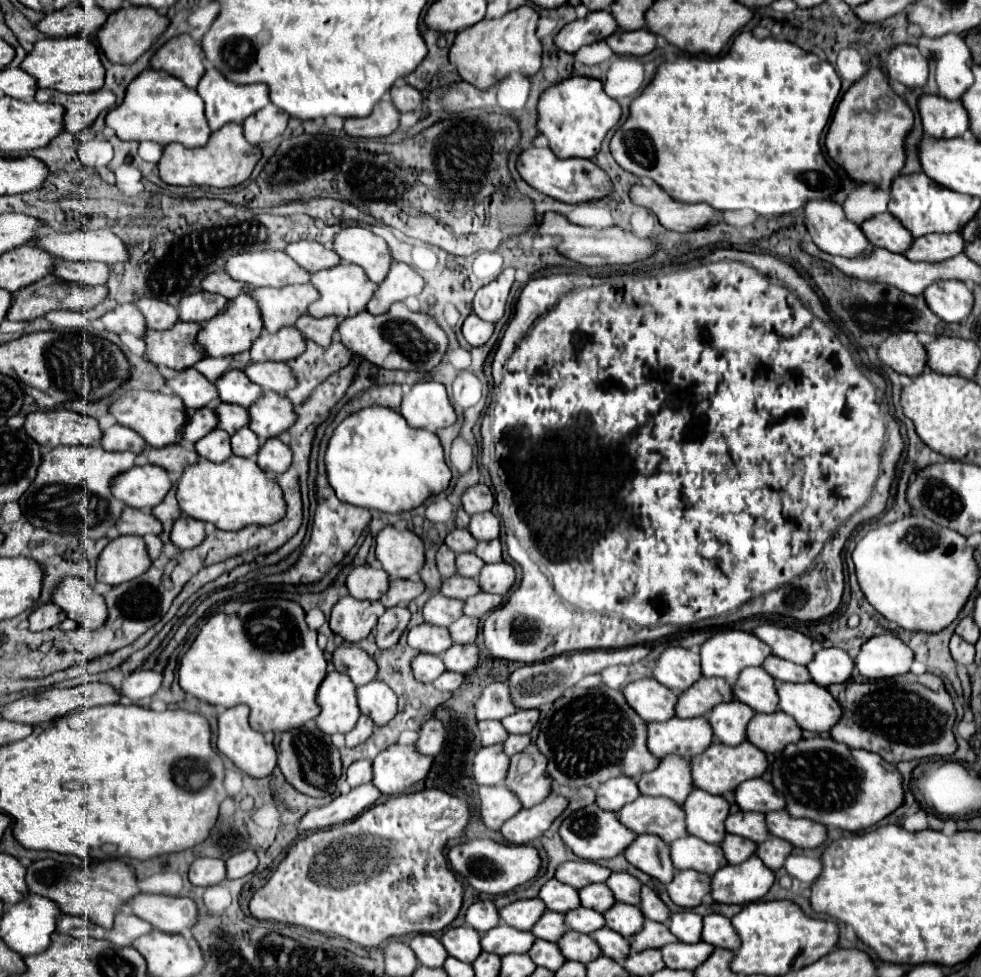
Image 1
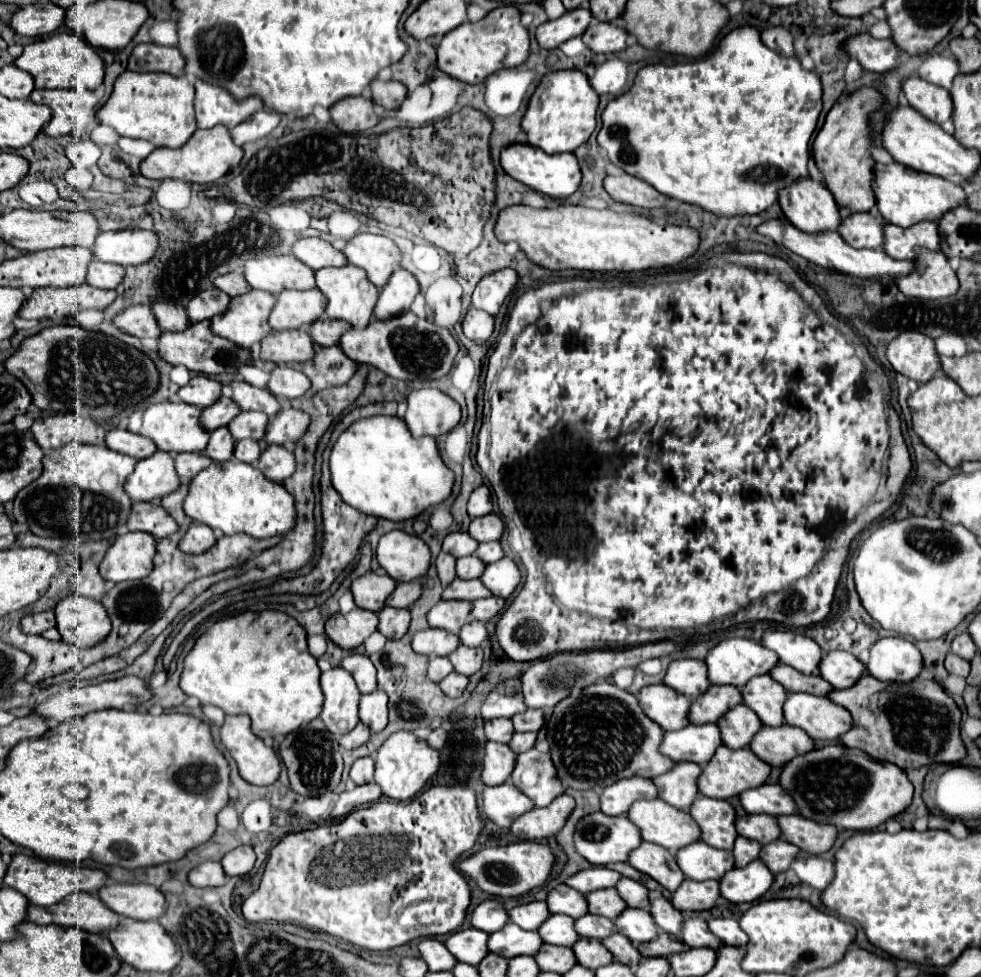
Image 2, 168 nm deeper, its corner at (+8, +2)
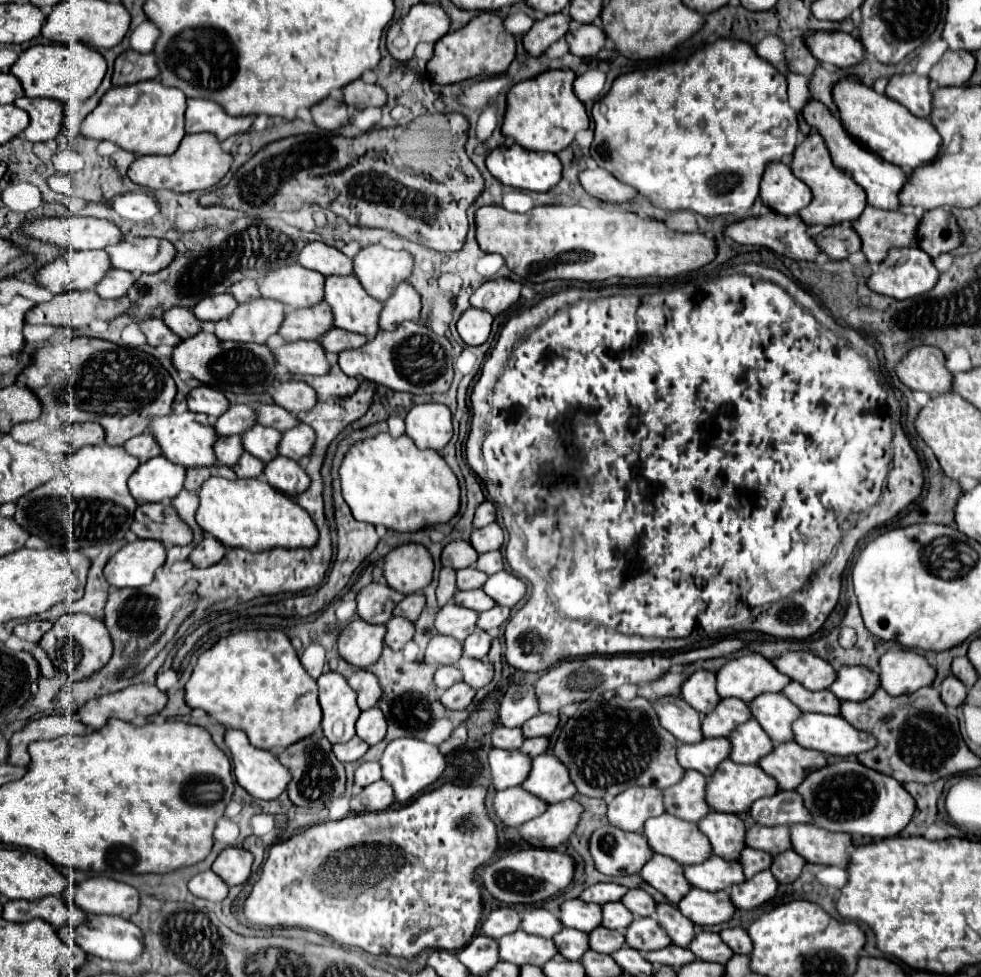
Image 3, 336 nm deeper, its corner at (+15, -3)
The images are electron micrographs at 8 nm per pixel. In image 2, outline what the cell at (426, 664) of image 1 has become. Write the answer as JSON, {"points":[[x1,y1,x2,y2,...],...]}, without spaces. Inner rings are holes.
{"points":[[432,656,428,662,428,678,432,678,432,682,440,682,442,678,446,678,450,672,454,672,454,666,448,658,444,656]]}

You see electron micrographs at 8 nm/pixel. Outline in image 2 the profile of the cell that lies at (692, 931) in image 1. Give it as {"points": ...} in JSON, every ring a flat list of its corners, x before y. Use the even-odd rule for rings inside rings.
{"points":[[688,918,684,922,684,930,682,930,682,940,684,944,688,944,690,948,712,948,718,950,722,946,722,940,716,938,706,920,702,918]]}

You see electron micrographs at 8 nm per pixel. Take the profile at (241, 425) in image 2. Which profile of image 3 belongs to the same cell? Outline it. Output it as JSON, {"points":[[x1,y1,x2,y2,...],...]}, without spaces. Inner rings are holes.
{"points":[[253,425,251,429,247,429,241,435,243,447,247,453,255,455,257,459,261,459,263,463,267,463,269,459,275,459,277,453,277,443,281,439,281,433,273,427,263,427,263,425]]}

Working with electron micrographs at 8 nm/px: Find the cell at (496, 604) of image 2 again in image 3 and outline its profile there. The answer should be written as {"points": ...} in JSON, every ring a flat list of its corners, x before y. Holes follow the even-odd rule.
{"points":[[495,605,493,609,489,609,485,613,479,613,477,627,483,629,483,631,487,631,487,633,495,633,499,629,499,625,509,619,509,615,511,615,511,609,509,607]]}

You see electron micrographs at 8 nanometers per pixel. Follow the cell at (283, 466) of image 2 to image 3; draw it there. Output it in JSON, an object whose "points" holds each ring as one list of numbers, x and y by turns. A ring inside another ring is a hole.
{"points":[[281,455,265,465,263,477,267,479,267,483,273,489,277,489,289,497,295,497,309,487,309,477,301,469,301,465,293,459,285,459]]}

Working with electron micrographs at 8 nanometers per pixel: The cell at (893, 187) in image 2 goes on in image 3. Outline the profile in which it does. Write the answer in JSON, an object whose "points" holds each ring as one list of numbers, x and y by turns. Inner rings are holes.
{"points":[[813,99,813,103,809,103,809,105,805,107,803,115,805,115,807,123,825,137,825,143,827,143,827,149,829,149,829,153,831,153,831,157,833,157,833,163,835,163,837,167,845,169,845,171,855,179,855,183,859,183,859,185,865,189,865,193,867,193,867,203,869,203,871,207,885,209,885,211,897,211,897,209,901,207,899,193,901,193,901,189,903,189,905,183,907,183,907,175,903,173,901,167,897,167,897,165,893,165,893,163,885,163,877,153,873,153,873,151,869,151,867,147,859,145,857,139,853,139,853,137,845,131,845,127,841,125,839,117,833,117,823,103,819,103,819,101]]}

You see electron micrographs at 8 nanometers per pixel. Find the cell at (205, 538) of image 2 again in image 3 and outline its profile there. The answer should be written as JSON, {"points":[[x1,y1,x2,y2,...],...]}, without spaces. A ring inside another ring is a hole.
{"points":[[205,535,201,539,201,543,191,551,189,555,189,561,195,565,195,567,211,567,213,563,217,563,223,555,225,555,225,547,211,535]]}

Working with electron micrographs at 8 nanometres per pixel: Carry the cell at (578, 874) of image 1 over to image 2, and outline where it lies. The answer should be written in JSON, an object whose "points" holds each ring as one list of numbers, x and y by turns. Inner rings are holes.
{"points":[[590,868,590,870,582,870,578,874,574,874,572,878,566,880,568,886,572,886,574,890,588,894,594,890,602,890,602,888,612,888,616,886,616,882,622,878,622,874,610,870,610,868]]}

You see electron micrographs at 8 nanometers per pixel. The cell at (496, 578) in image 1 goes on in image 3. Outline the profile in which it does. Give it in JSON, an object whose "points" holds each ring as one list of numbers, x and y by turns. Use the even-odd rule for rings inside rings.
{"points":[[501,571,491,575,485,585,483,591,497,603,497,605,505,605,505,607,515,607,521,597,525,595,525,583,509,573,509,571]]}

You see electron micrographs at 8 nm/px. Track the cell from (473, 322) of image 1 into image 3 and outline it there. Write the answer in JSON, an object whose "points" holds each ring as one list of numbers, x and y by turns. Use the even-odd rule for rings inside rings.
{"points":[[469,307,457,321,457,331,465,345,483,345,491,333,493,317,481,309]]}

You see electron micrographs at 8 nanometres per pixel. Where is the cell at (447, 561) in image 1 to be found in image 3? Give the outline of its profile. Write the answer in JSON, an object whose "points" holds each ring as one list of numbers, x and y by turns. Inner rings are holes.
{"points":[[443,567,441,573,439,573,439,585,437,585,437,601,439,601,439,607,443,607,445,603,449,603,453,599,455,591,457,591,457,585,455,585,455,569]]}

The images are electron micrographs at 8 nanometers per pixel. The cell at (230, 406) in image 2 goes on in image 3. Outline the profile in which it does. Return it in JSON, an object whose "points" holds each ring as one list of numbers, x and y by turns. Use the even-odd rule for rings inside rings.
{"points":[[231,405,217,421,215,431,217,435,241,435,245,429,257,423,257,415,251,405]]}

